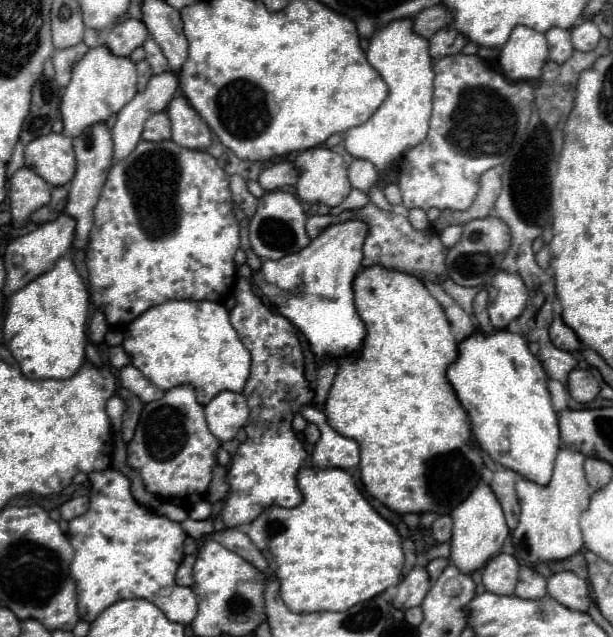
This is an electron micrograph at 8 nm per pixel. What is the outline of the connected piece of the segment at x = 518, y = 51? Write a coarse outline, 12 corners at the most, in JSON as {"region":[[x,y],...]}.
{"region":[[517,25],[501,47],[509,81],[539,79],[549,47],[543,33]]}

